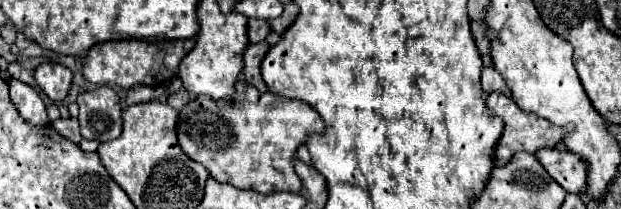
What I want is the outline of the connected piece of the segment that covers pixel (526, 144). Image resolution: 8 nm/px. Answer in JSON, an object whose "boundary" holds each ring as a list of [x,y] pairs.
{"boundary":[[[491,92],[491,94],[487,96],[487,108],[489,108],[493,114],[501,116],[503,122],[505,122],[503,132],[501,132],[501,138],[499,138],[499,142],[495,144],[495,156],[493,156],[493,160],[499,162],[499,166],[505,166],[515,152],[527,150],[527,152],[535,154],[535,150],[539,150],[539,148],[543,148],[543,146],[551,146],[551,148],[553,148],[557,142],[561,142],[561,136],[563,136],[565,130],[567,130],[567,128],[555,126],[553,122],[543,120],[543,118],[539,118],[539,116],[535,116],[535,114],[529,114],[529,112],[519,110],[519,106],[515,104],[515,100],[509,98],[509,96],[503,96],[503,94]]]}

